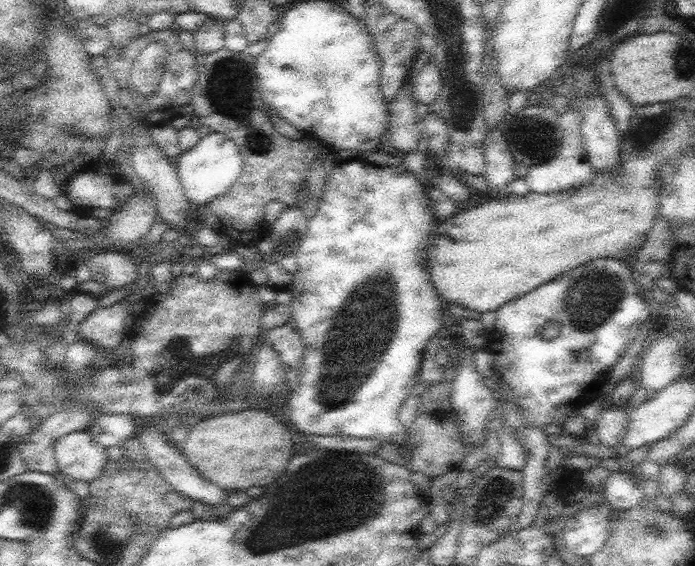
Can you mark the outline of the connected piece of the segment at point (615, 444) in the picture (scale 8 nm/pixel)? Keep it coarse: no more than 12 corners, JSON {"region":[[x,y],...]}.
{"region":[[610,407],[591,425],[593,435],[616,453],[629,425],[626,408]]}

